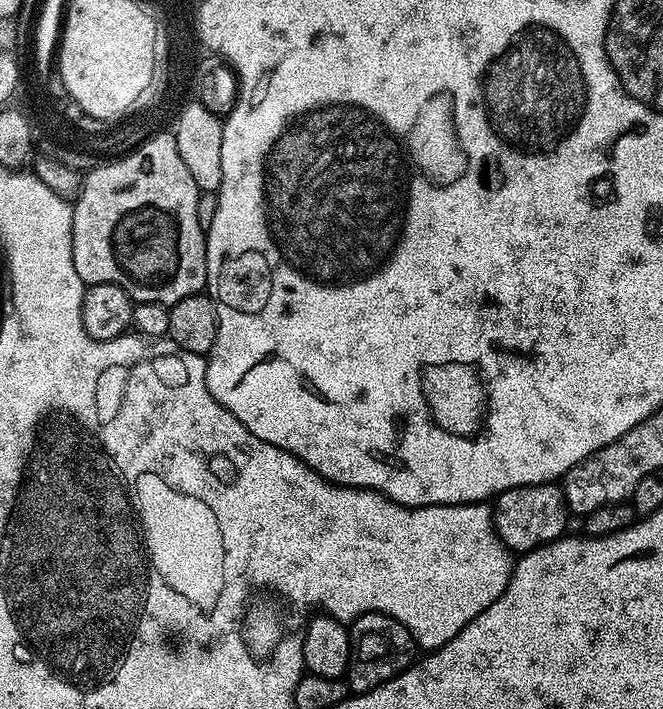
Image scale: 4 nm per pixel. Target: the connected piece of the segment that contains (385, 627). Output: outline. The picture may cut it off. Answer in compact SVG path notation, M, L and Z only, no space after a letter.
M363 612L361 616L351 621L348 628L348 641L350 642L350 658L348 659L346 683L353 693L368 692L371 688L376 688L379 684L394 679L399 672L403 672L409 664L413 663L412 652L417 651L416 641L406 630L406 626L402 626L402 622L381 612Z

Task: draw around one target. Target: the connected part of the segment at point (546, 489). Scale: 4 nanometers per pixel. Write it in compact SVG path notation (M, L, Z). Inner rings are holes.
M556 482L511 488L494 500L494 523L501 542L509 552L523 554L542 548L565 535L570 513L564 502L561 485Z

